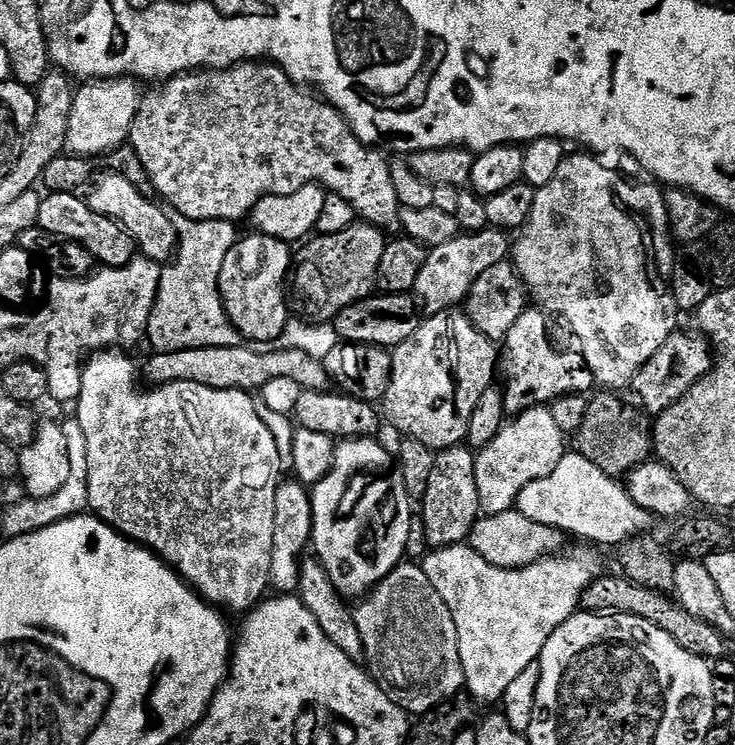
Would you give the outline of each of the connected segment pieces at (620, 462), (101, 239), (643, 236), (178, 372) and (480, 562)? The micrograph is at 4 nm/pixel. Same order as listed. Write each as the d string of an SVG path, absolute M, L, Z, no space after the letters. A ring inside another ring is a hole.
M590 408L579 432L574 436L577 452L613 478L623 477L639 464L648 463L654 448L653 427L651 419L643 411L640 412L634 408L626 408L622 412L614 410L611 413L596 412L596 409Z
M53 192L45 195L40 202L39 227L50 234L63 236L69 242L82 245L93 261L110 268L126 266L137 255L138 249L132 235L118 221L95 212L87 199L71 192ZM101 260L101 261L100 261Z
M565 155L553 181L536 189L534 210L530 210L528 223L519 229L517 236L520 237L514 240L510 256L531 299L545 304L540 306L549 313L561 312L576 331L583 363L592 371L593 381L610 388L628 388L646 362L678 328L672 282L660 268L654 240L654 236L665 240L670 230L654 230L650 214L642 204L624 204L626 212L622 212L614 204L614 198L610 198L614 196L610 194L610 180L602 180L602 162L595 155L584 155L588 156Z
M239 344L234 347L194 347L194 348L187 348L186 350L182 350L182 351L170 351L170 352L159 352L159 353L156 352L152 354L153 356L152 358L147 360L145 366L143 364L140 372L141 372L143 381L145 378L145 380L149 383L147 385L155 386L155 387L160 387L166 384L173 384L174 382L178 382L178 381L186 381L186 382L194 382L196 385L210 386L211 389L242 389L247 392L256 392L264 388L266 382L273 381L274 378L289 378L298 382L300 388L305 391L327 393L331 389L332 383L328 376L328 371L326 371L326 369L324 368L323 361L310 356L310 354L302 350L298 350L298 349L277 350L275 348L269 348L269 350L266 352L260 352L258 350L250 350L246 347L248 346L244 344Z
M467 543L456 544L452 547L442 547L428 552L429 556L422 560L422 567L426 578L430 578L430 582L434 586L434 590L438 590L438 594L442 594L442 602L446 602L446 606L450 610L450 614L454 618L454 626L458 630L458 654L462 658L462 670L464 671L464 688L467 695L471 696L477 702L483 700L503 701L507 687L513 682L518 674L522 674L531 663L539 661L540 651L546 646L546 642L550 638L550 634L554 634L554 630L558 630L558 626L562 626L562 622L566 622L572 616L576 615L580 608L580 599L582 594L589 586L594 583L597 576L601 575L600 560L592 552L576 552L573 556L556 556L557 554L549 554L545 558L528 564L524 568L502 569L494 566L490 562L486 562L486 558L482 558Z

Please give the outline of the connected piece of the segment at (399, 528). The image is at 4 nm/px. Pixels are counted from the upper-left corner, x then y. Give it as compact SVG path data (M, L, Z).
M376 438L345 439L343 443L337 447L336 455L332 458L332 468L326 474L326 478L322 478L317 482L310 492L312 497L312 539L310 544L313 549L316 547L317 553L315 553L315 555L318 557L321 566L325 568L326 574L329 575L330 582L337 588L340 595L345 598L351 598L351 596L356 596L355 598L363 598L367 596L381 580L386 579L405 559L404 551L407 550L408 539L412 536L412 507L414 507L414 501L407 494L402 472L394 470L393 453L391 456L378 441L379 439Z

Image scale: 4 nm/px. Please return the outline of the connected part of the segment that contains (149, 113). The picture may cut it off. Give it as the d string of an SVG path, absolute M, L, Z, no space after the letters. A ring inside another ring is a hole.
M245 62L235 64L229 68L206 68L195 72L183 72L180 76L174 76L170 80L163 81L157 92L152 92L143 97L140 102L140 109L134 118L134 126L130 137L130 148L136 151L148 180L181 212L188 222L198 220L231 220L240 222L240 219L247 217L255 208L260 199L268 195L292 195L307 184L319 182L329 193L341 196L346 202L352 204L357 217L361 221L375 224L381 230L389 230L400 224L402 205L400 196L394 188L394 181L391 178L389 161L384 160L385 153L375 147L364 144L352 133L352 126L340 115L337 108L333 108L327 100L318 98L315 91L301 86L288 77L278 65L271 62Z

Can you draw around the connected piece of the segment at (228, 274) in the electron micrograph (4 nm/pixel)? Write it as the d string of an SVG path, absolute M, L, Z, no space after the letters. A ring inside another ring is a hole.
M253 234L245 238L237 239L236 245L226 254L226 262L222 262L222 274L220 275L220 300L224 304L224 313L228 315L231 324L240 331L245 341L268 340L274 342L282 336L289 327L288 300L284 297L284 283L289 283L290 269L294 264L294 252L287 243L281 239L261 234Z

